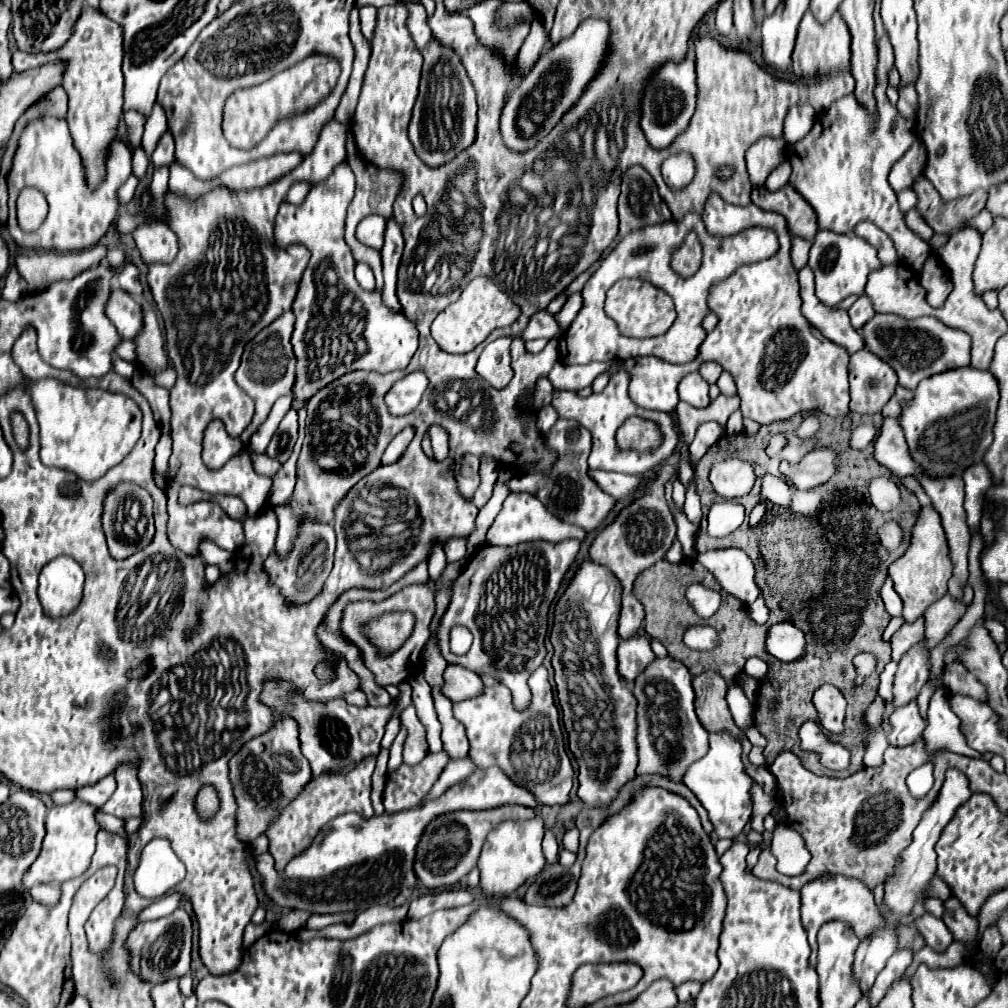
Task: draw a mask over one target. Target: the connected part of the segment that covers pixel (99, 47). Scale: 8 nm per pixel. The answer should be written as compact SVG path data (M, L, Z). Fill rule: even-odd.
M86 7L80 19L74 25L74 33L68 43L54 51L52 55L32 55L14 51L12 65L16 73L22 73L30 67L42 65L50 59L64 59L66 73L64 73L64 87L68 93L68 127L74 139L74 147L82 157L84 173L88 185L100 185L106 173L106 159L112 147L112 141L118 137L118 121L122 115L122 27L110 21L104 13L98 13Z

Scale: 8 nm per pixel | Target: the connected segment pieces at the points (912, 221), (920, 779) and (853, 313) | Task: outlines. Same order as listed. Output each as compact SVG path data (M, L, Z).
M912 209L912 211L908 211L906 213L906 223L908 223L908 227L914 231L914 233L918 233L924 241L930 241L932 239L932 227L918 215L918 211L916 209Z
M926 763L918 769L914 769L908 775L906 783L908 783L908 789L914 797L922 797L924 793L928 793L928 789L932 787L932 763Z
M862 295L850 309L850 321L854 325L854 329L860 329L872 315L874 315L874 309L872 309L872 301L868 295Z

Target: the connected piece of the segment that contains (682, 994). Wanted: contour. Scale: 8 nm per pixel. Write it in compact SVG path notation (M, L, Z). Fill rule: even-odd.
M686 981L682 985L676 987L676 995L678 995L678 1001L684 1003L684 1001L690 1001L696 997L696 993L700 993L702 989L702 983L700 981Z

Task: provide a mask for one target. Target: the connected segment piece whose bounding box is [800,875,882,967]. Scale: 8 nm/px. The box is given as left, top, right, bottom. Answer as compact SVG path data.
M834 875L834 877L820 877L810 883L806 883L800 889L800 913L802 913L802 925L806 929L808 943L811 947L809 965L816 965L816 933L818 929L828 921L846 921L858 935L858 939L864 939L872 935L880 927L880 913L874 905L874 895L868 887L862 885L862 881L854 877Z

